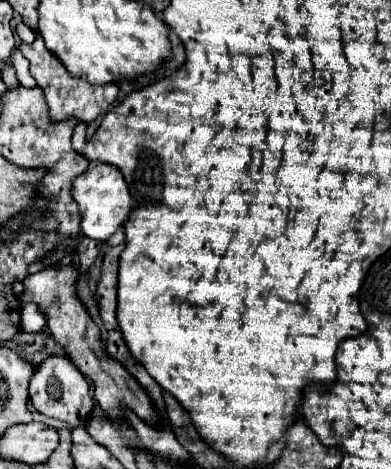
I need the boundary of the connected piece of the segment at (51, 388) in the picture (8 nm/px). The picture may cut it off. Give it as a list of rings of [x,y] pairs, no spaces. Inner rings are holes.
[[[49,355],[35,369],[29,383],[29,397],[31,397],[33,407],[39,413],[61,419],[73,427],[83,427],[93,409],[93,399],[89,395],[89,383],[85,375],[67,357],[61,357],[61,355]]]

